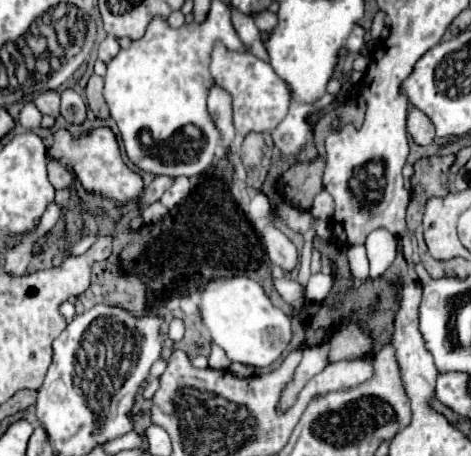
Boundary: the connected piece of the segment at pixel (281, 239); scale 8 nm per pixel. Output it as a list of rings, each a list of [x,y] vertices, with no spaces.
[[[267,225],[263,233],[265,233],[265,241],[263,241],[265,251],[271,263],[281,267],[285,273],[293,271],[299,265],[299,251],[293,245],[293,241],[277,225]]]

